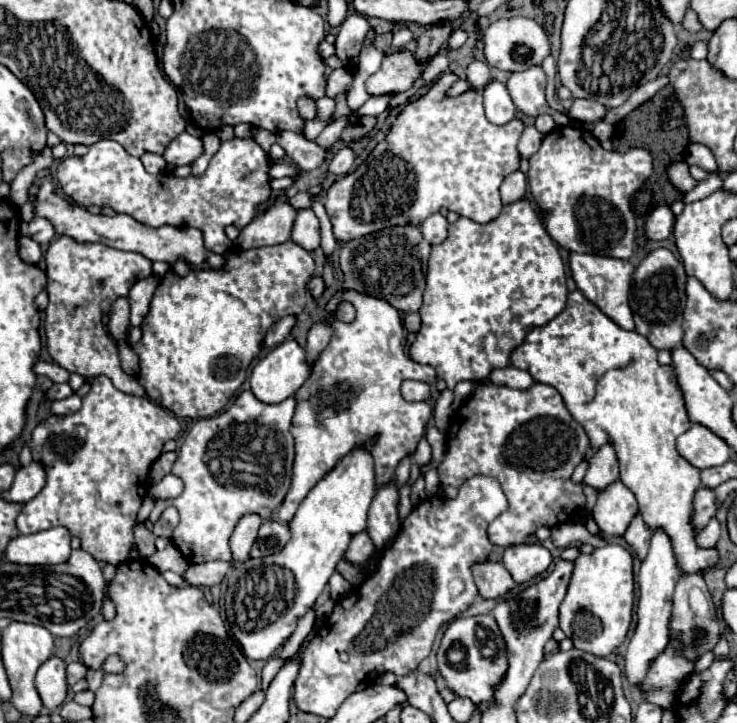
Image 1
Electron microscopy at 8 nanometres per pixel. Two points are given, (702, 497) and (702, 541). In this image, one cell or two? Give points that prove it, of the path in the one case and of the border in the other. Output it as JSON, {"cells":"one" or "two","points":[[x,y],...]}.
{"cells":"two","points":[[697,535],[700,534],[700,532],[702,532],[704,528],[706,528],[708,522],[710,522],[710,520],[716,515]]}

